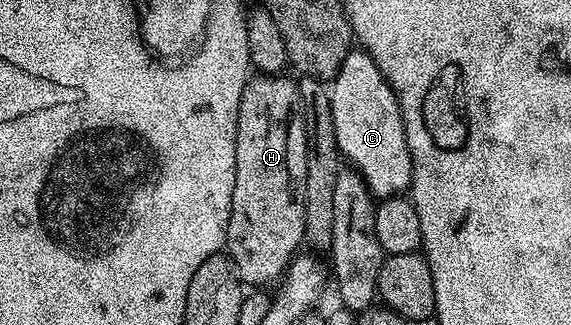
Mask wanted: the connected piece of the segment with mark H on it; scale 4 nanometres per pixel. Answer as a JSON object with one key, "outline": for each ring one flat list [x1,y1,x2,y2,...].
{"outline":[[257,74,246,83,237,115,237,145,235,146,235,190,231,198,229,225,225,231,224,247,238,270,238,278,245,286,265,286,268,280,276,281,288,269,294,256,298,255,305,239,305,187,307,186,307,134,305,119,301,113,301,95,297,89,297,80,288,80,285,74]]}

